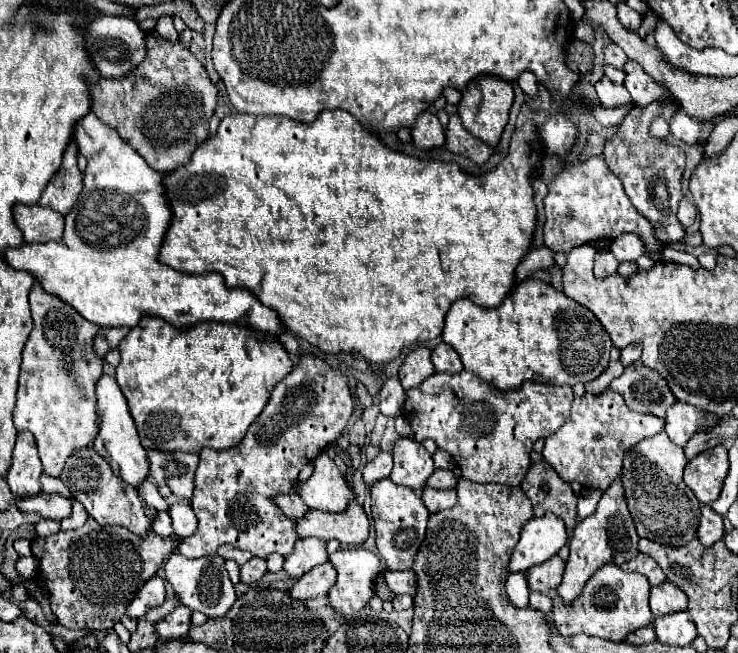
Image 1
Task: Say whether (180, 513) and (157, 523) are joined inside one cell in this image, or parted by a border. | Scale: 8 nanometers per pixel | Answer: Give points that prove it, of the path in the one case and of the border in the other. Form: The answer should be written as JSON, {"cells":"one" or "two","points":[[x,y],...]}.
{"cells":"two","points":[[167,511],[169,517],[171,518],[171,525],[174,529],[175,537]]}

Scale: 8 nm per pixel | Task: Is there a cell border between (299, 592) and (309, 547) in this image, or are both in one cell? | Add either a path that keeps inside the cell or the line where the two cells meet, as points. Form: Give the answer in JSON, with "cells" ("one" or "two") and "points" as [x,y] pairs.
{"cells":"two","points":[[297,579],[300,579],[304,574],[307,574],[321,563],[327,562],[329,559]]}

